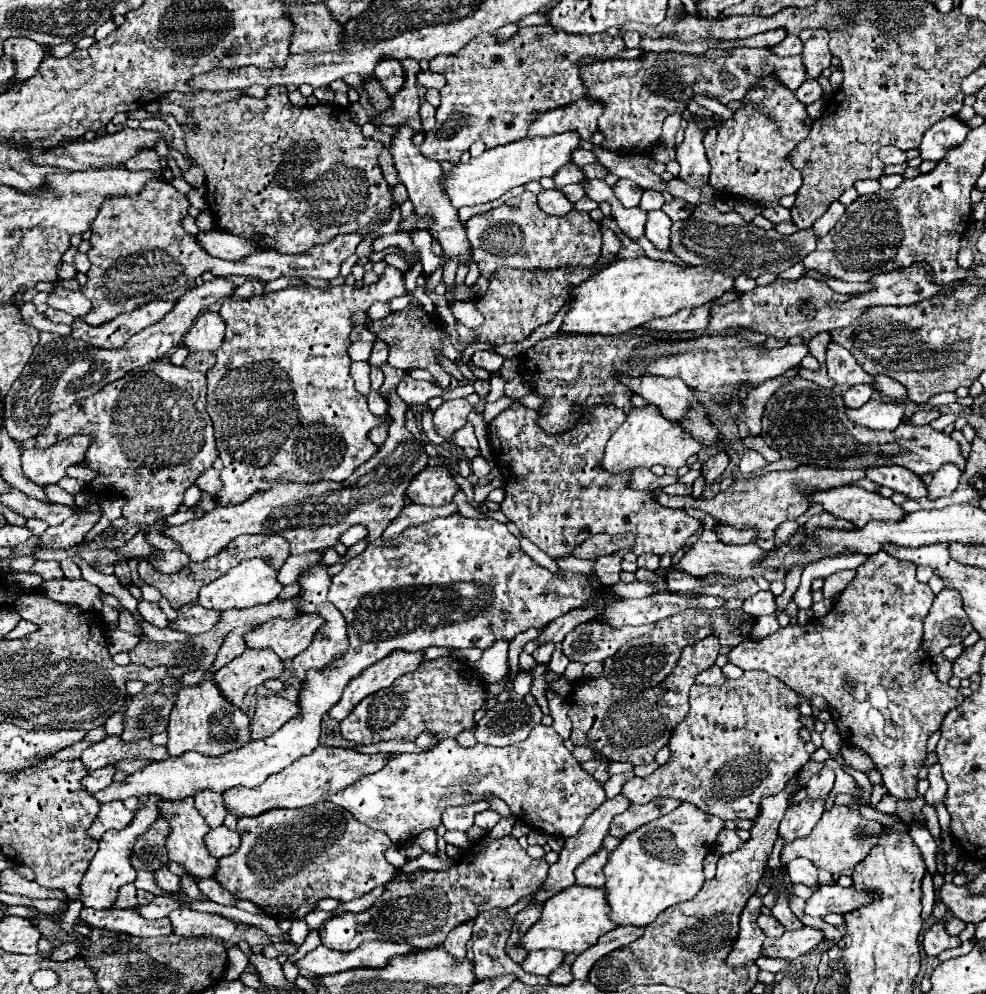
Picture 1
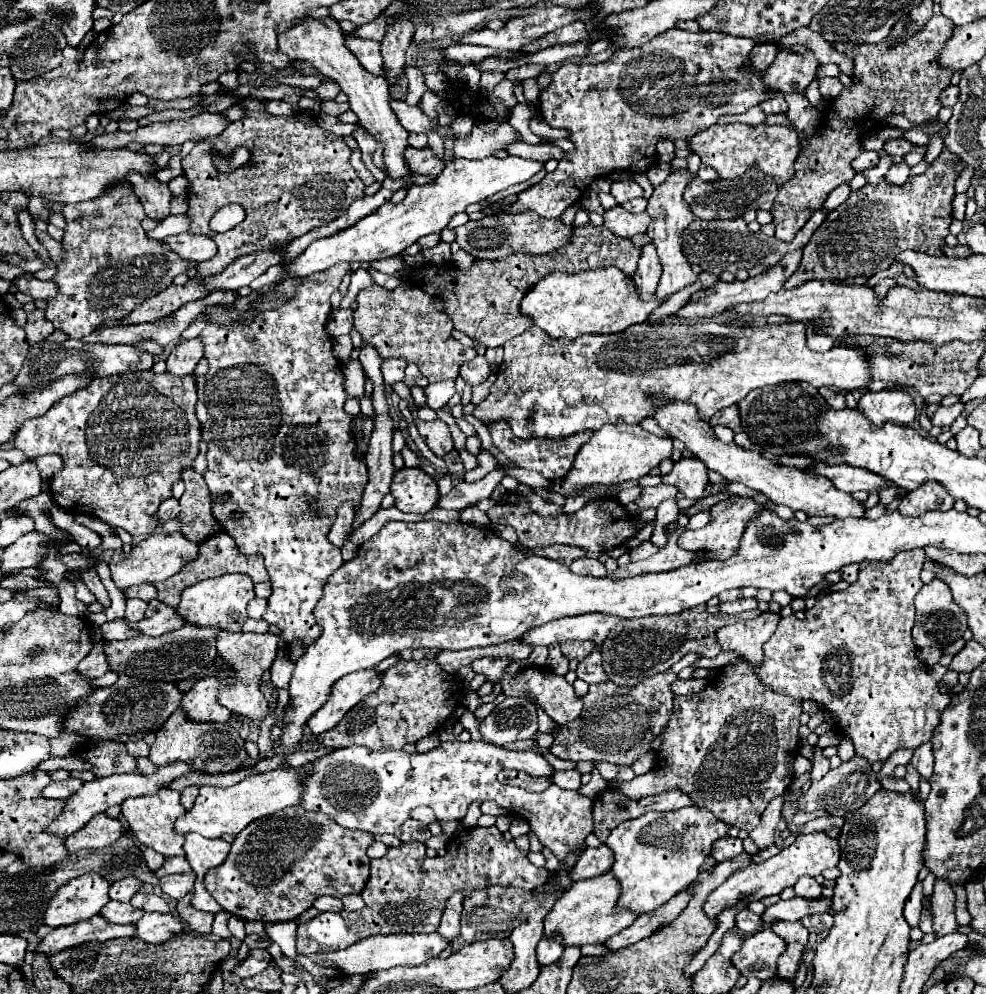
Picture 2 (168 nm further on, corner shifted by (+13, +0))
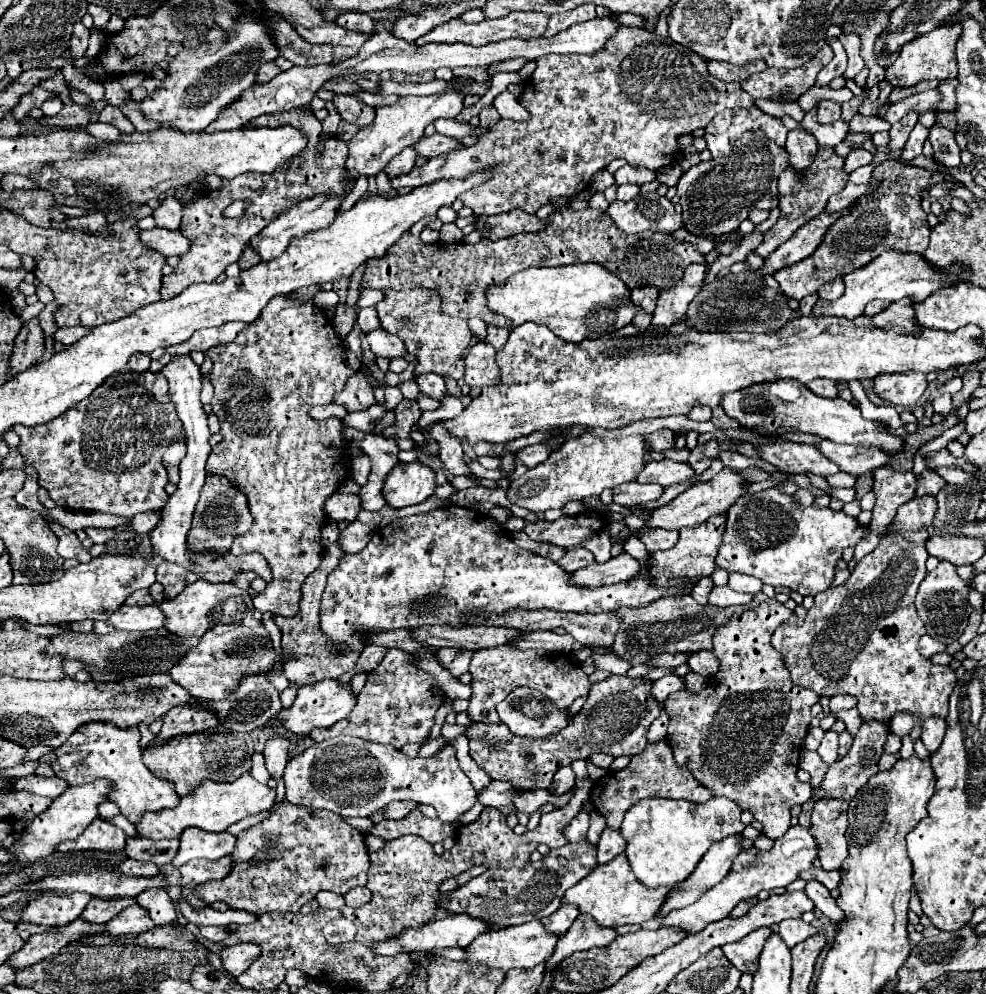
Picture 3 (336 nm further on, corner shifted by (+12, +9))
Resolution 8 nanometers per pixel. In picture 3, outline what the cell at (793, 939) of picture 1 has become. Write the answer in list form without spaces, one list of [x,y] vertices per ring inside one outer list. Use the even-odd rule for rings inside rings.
[[[758,928],[758,932],[752,932],[748,936],[744,936],[738,942],[732,944],[724,944],[724,954],[726,958],[740,970],[740,972],[756,972],[756,964],[758,964],[758,956],[764,948],[766,938],[772,934],[770,928]]]

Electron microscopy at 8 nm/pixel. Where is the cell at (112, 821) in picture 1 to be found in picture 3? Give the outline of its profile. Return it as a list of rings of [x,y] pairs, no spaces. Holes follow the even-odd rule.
[[[96,818],[80,838],[72,842],[74,850],[100,850],[100,852],[122,852],[126,846],[126,834],[114,824]]]

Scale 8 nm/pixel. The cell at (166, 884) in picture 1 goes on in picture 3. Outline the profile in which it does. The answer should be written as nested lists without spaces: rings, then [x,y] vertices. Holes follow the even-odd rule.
[[[232,854],[222,856],[220,860],[214,860],[214,862],[190,860],[188,864],[180,866],[182,884],[186,886],[188,882],[202,884],[202,882],[208,882],[208,880],[222,880],[232,870],[232,864],[236,864],[236,860],[232,860]]]

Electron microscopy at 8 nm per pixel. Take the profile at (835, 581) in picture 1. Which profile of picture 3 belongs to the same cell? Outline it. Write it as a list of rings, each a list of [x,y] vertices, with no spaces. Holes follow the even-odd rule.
[[[880,466],[872,470],[872,474],[874,474],[872,492],[876,496],[876,506],[872,510],[872,522],[870,522],[872,532],[868,532],[868,536],[858,544],[854,552],[856,562],[876,548],[880,532],[884,532],[888,524],[892,524],[898,506],[916,496],[916,486],[918,486],[918,478],[912,470],[898,472],[890,466]]]

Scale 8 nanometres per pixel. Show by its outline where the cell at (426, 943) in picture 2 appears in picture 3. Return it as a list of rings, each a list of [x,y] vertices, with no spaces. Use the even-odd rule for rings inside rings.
[[[460,914],[460,916],[448,916],[444,920],[432,920],[424,926],[420,926],[420,928],[408,928],[398,938],[390,938],[386,942],[372,944],[372,948],[378,954],[384,954],[384,956],[394,956],[400,950],[406,950],[406,952],[436,952],[436,950],[442,950],[442,948],[448,948],[448,946],[468,948],[468,944],[472,944],[472,940],[476,936],[480,936],[484,932],[490,932],[490,930],[492,930],[492,924],[488,924],[486,920],[472,918],[468,914]]]

